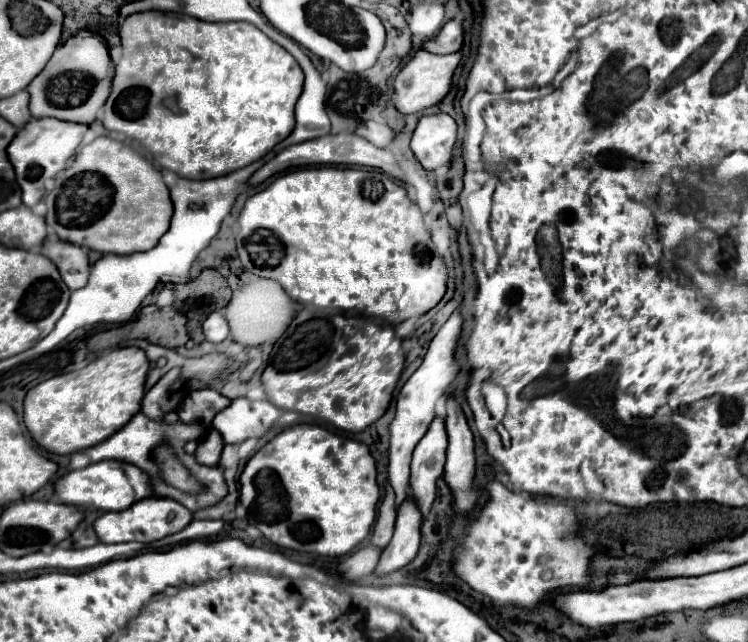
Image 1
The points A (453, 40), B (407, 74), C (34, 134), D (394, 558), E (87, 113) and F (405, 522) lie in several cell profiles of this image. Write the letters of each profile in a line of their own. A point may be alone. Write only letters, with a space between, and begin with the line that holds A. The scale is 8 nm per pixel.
A
B
C
D F
E

